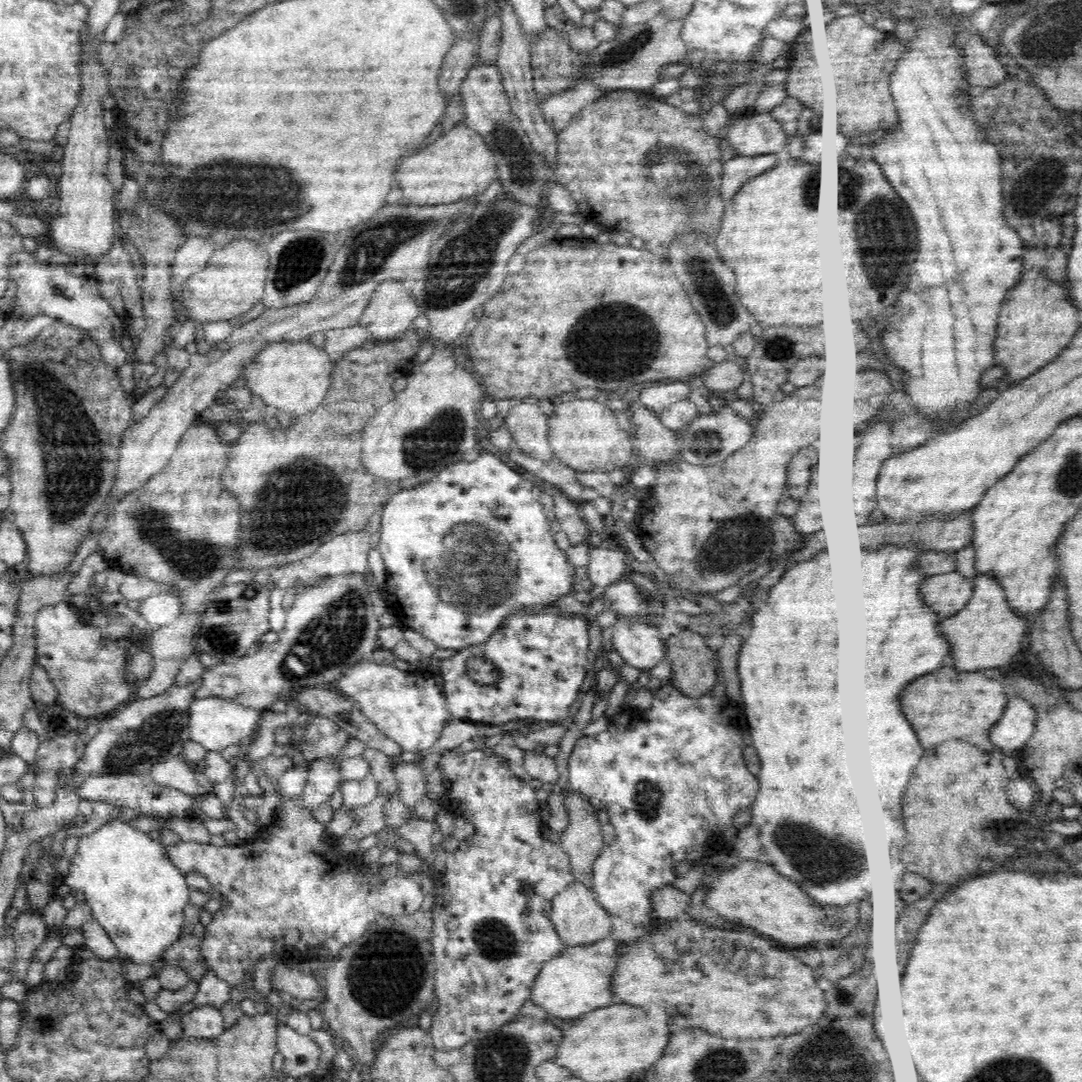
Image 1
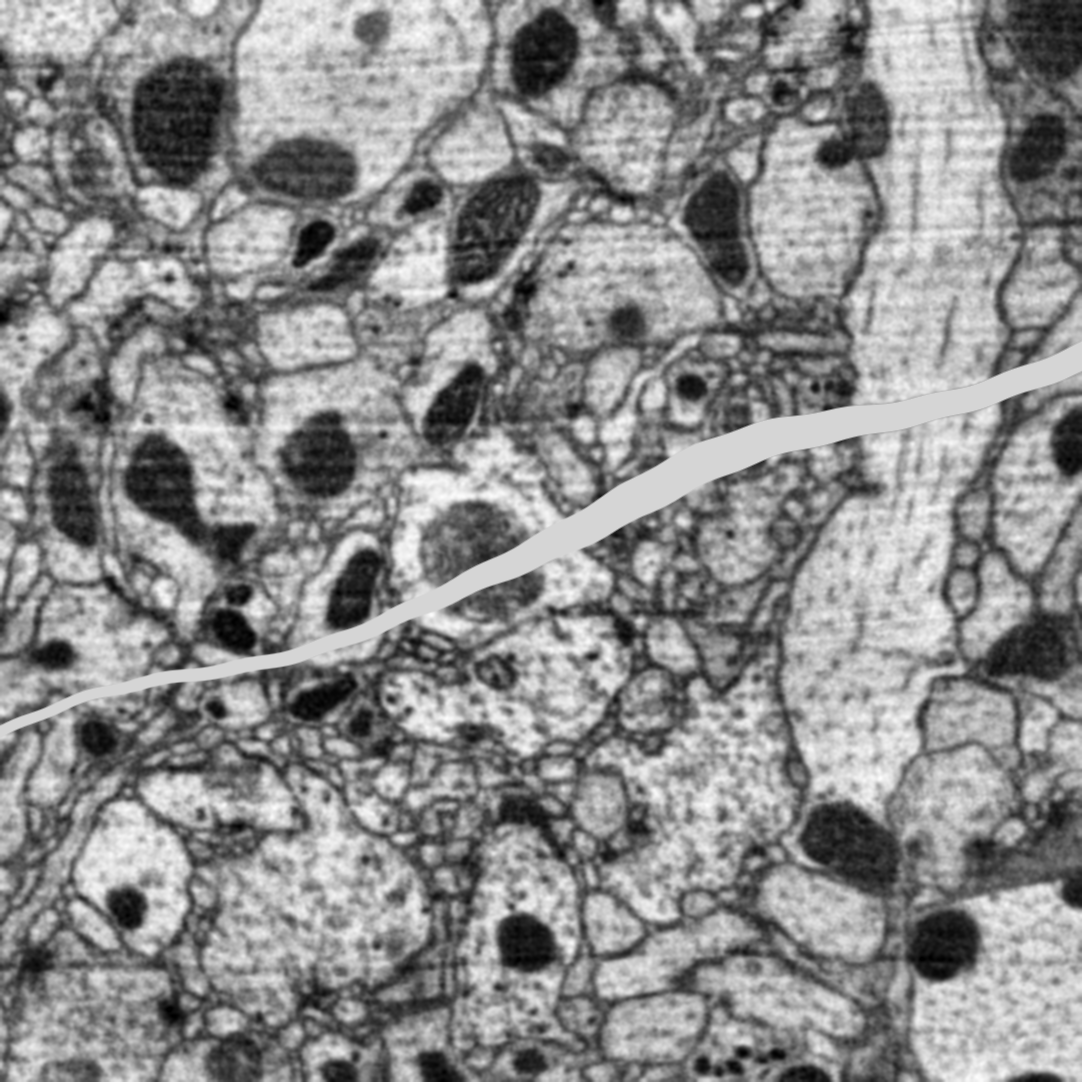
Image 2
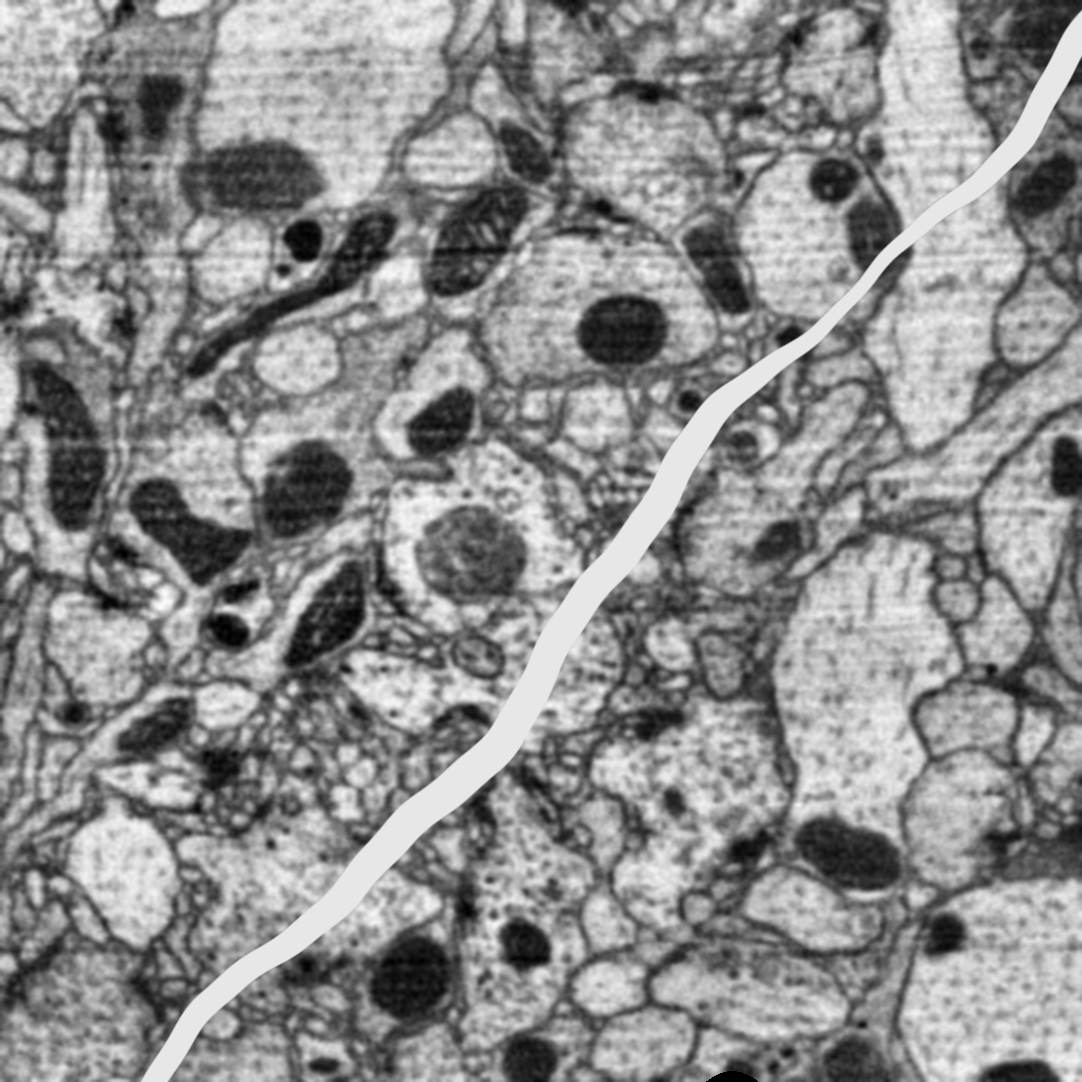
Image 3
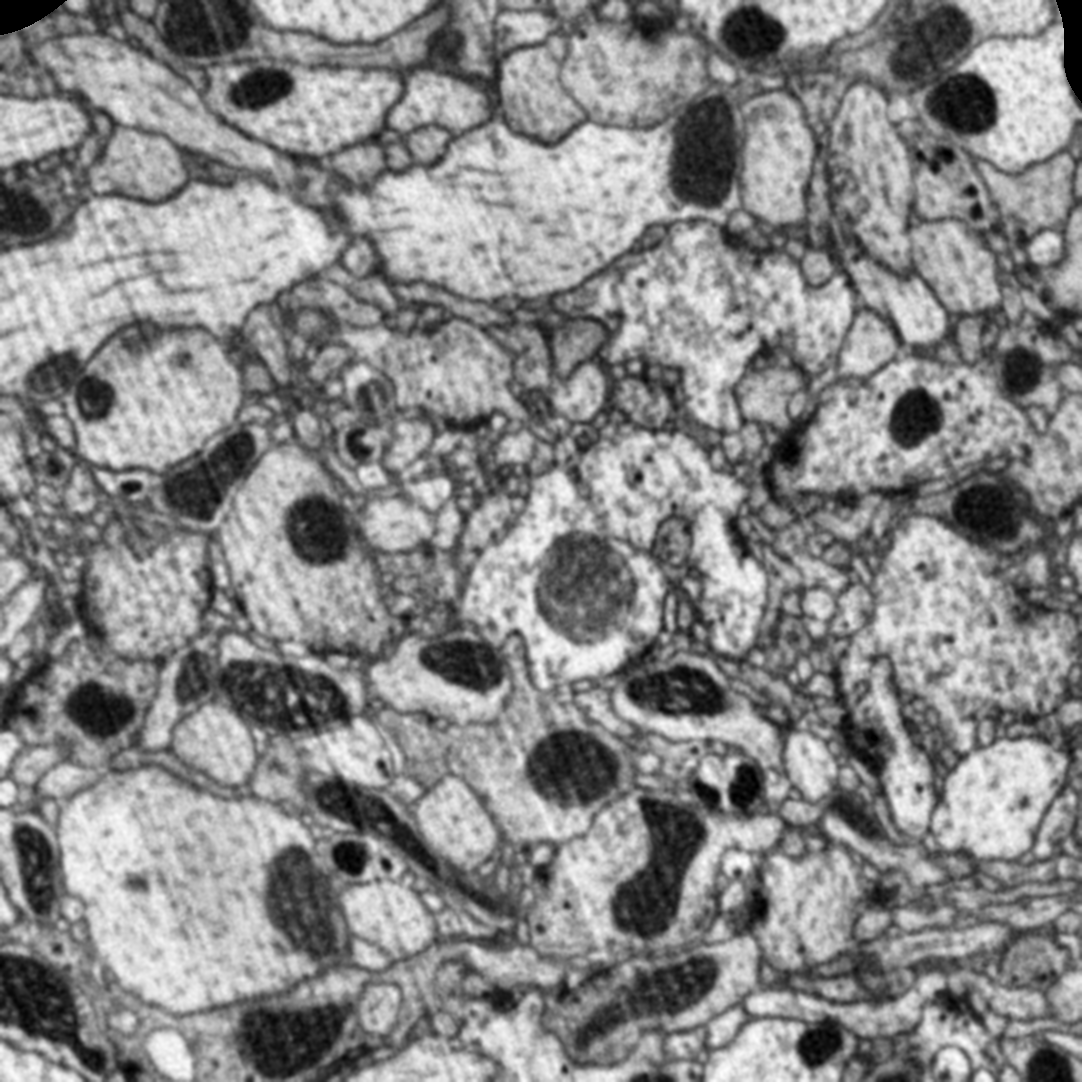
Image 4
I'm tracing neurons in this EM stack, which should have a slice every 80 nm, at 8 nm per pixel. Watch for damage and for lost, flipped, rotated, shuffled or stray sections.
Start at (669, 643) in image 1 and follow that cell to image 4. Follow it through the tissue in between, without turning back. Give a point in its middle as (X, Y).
(576, 341)

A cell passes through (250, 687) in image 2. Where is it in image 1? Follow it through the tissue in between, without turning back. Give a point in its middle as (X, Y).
(216, 723)

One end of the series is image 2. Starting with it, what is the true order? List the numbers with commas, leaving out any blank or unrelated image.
2, 4, 3, 1

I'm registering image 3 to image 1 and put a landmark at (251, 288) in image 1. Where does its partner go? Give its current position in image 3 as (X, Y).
(251, 278)

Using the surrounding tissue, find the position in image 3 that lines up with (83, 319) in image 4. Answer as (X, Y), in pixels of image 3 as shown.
(911, 193)

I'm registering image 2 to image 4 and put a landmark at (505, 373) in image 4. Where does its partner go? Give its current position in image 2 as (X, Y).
(717, 588)

